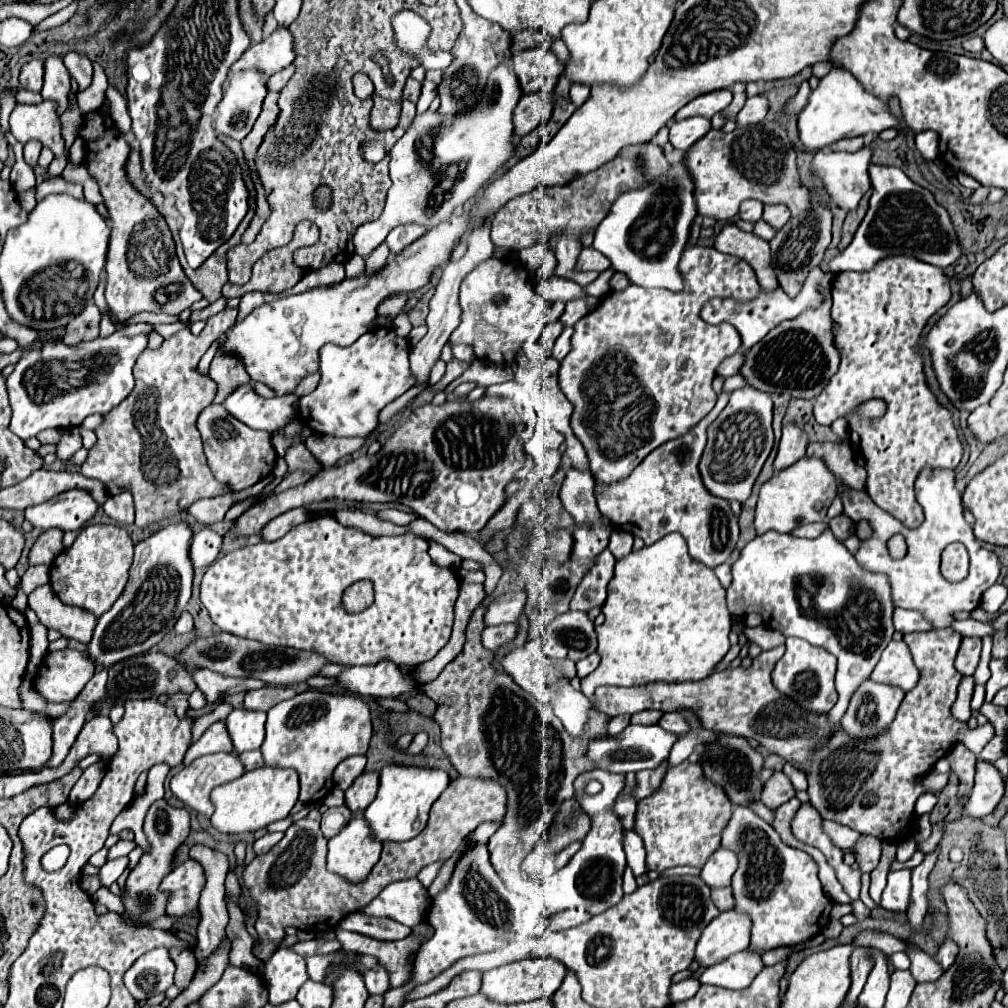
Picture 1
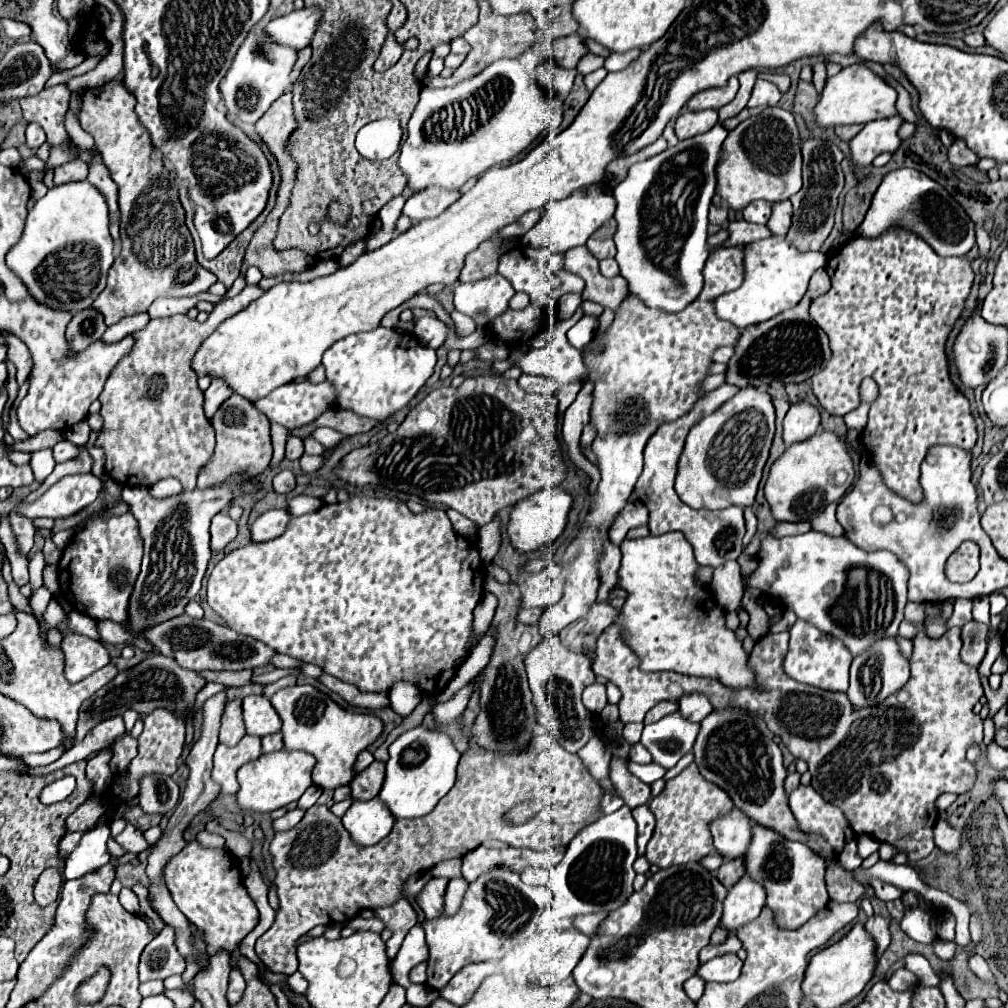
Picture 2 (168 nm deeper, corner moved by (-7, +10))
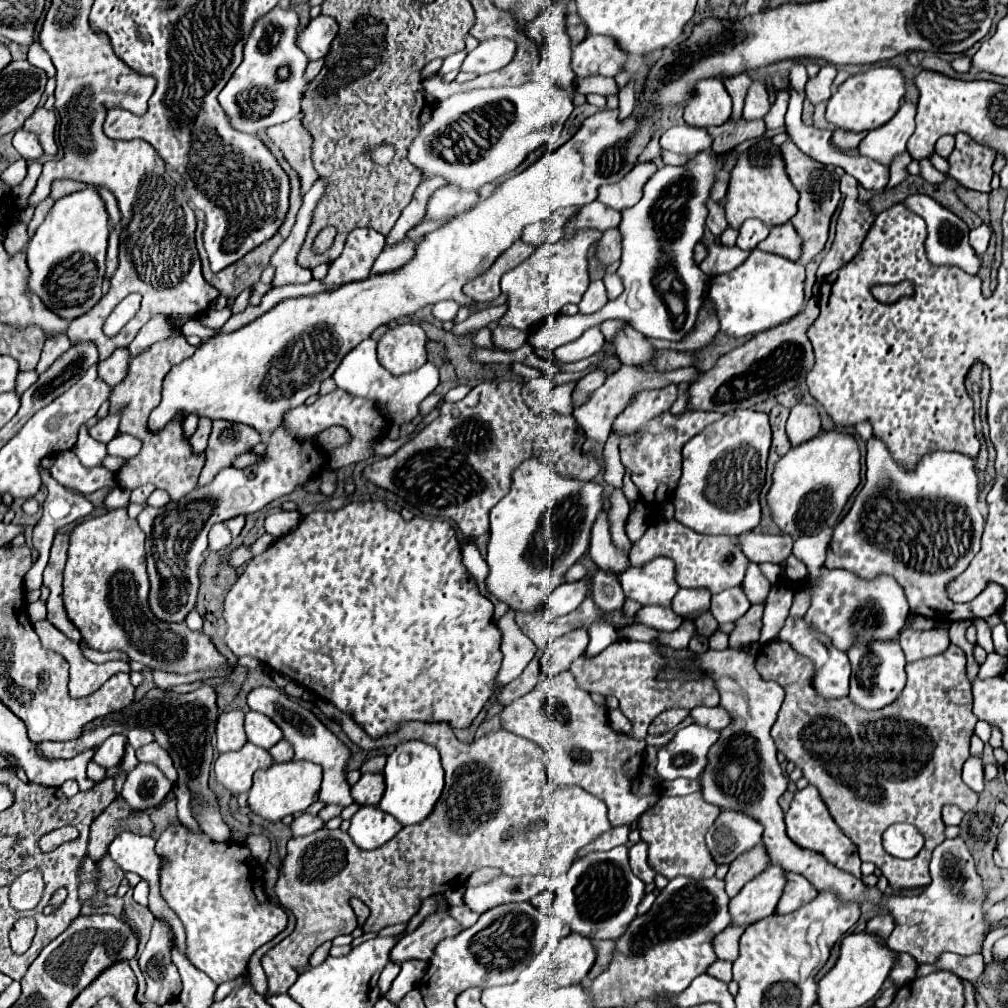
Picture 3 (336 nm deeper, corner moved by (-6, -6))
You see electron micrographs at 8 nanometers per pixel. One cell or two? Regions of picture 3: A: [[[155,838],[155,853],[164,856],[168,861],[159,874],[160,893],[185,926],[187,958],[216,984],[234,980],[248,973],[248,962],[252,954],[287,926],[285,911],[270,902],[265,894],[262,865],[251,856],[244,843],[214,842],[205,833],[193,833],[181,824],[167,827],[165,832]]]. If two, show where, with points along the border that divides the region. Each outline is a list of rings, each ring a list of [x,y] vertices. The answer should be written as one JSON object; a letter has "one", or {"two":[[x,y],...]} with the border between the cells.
{"A":"one"}

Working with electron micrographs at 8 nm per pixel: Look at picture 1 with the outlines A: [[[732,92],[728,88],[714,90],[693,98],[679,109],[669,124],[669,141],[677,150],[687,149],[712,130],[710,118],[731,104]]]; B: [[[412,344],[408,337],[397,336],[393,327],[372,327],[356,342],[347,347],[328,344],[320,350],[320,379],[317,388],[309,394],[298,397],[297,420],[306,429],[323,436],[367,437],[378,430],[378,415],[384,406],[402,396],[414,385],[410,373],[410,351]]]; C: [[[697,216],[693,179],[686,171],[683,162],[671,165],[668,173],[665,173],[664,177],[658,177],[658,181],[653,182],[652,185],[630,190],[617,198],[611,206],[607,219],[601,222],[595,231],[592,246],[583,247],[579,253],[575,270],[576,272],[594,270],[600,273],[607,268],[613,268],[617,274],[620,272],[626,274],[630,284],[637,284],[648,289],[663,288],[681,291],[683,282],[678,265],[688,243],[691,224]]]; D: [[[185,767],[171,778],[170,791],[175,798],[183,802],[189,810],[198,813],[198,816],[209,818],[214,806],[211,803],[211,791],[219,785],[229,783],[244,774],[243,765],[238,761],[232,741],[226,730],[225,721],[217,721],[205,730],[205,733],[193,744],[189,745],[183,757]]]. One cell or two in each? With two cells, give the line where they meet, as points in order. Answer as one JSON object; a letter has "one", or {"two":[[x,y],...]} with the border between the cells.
{"A":{"two":[[709,119],[702,115],[691,115],[676,120]]},"B":"one","C":{"two":[[591,247],[600,251],[610,261],[610,267]]},"D":{"two":[[233,751],[206,753],[193,759],[185,766]]}}

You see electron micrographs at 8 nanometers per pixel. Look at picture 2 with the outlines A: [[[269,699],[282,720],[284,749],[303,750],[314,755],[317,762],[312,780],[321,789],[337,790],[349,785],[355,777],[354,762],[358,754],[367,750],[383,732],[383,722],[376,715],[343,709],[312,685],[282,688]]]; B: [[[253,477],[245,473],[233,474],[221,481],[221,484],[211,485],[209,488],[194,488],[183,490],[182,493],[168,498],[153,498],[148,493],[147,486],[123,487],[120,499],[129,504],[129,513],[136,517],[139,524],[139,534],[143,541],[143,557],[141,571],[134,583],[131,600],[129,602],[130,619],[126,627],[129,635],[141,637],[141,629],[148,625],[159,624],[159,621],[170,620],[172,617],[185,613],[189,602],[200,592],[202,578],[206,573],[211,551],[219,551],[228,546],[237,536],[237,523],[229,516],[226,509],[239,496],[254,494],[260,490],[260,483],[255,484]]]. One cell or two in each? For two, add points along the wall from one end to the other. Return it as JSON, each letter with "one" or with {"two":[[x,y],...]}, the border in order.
{"A":"one","B":{"two":[[225,511],[219,511],[210,520],[208,531],[210,536],[209,547],[211,550]]}}

